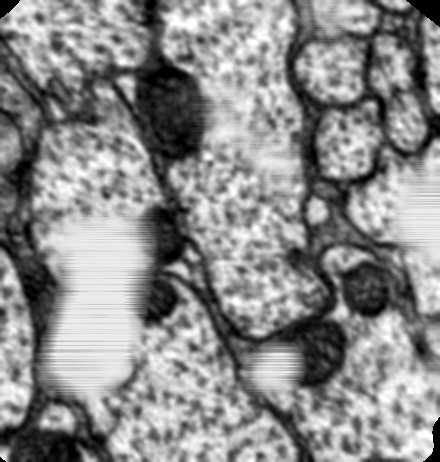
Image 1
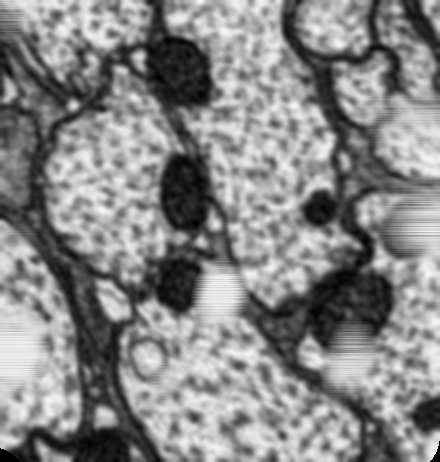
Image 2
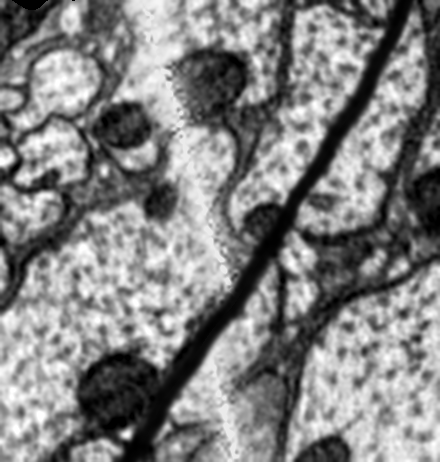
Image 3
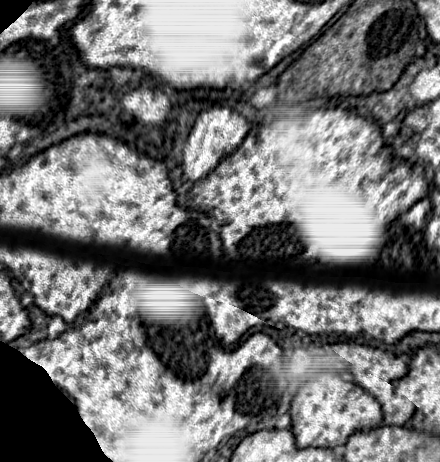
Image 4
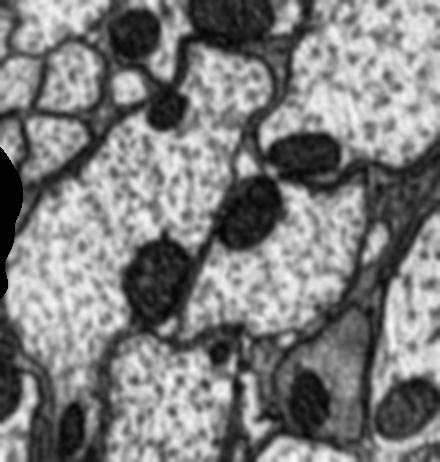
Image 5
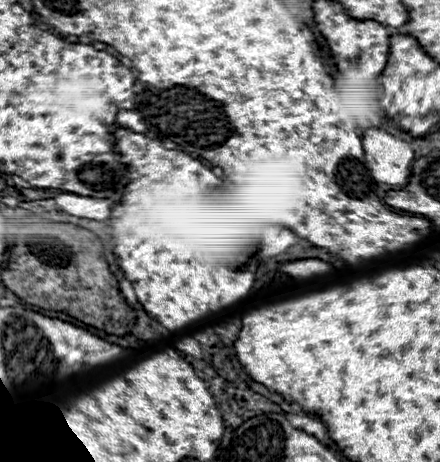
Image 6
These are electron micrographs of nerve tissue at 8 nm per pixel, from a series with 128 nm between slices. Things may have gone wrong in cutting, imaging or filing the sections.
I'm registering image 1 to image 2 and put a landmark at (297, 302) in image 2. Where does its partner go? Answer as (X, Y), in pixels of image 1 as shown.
(275, 332)

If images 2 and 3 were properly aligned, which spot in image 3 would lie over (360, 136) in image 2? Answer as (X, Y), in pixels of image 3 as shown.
(78, 197)

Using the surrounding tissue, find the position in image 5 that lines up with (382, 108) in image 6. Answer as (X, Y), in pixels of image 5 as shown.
(89, 103)

